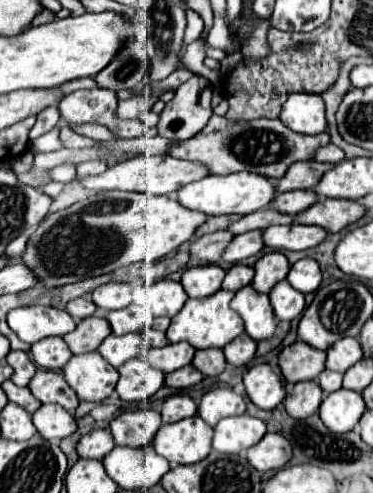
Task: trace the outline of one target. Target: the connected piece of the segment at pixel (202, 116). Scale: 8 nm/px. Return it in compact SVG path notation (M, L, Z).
M195 74L175 90L175 98L163 108L157 134L169 140L187 140L207 124L211 114L211 84Z

